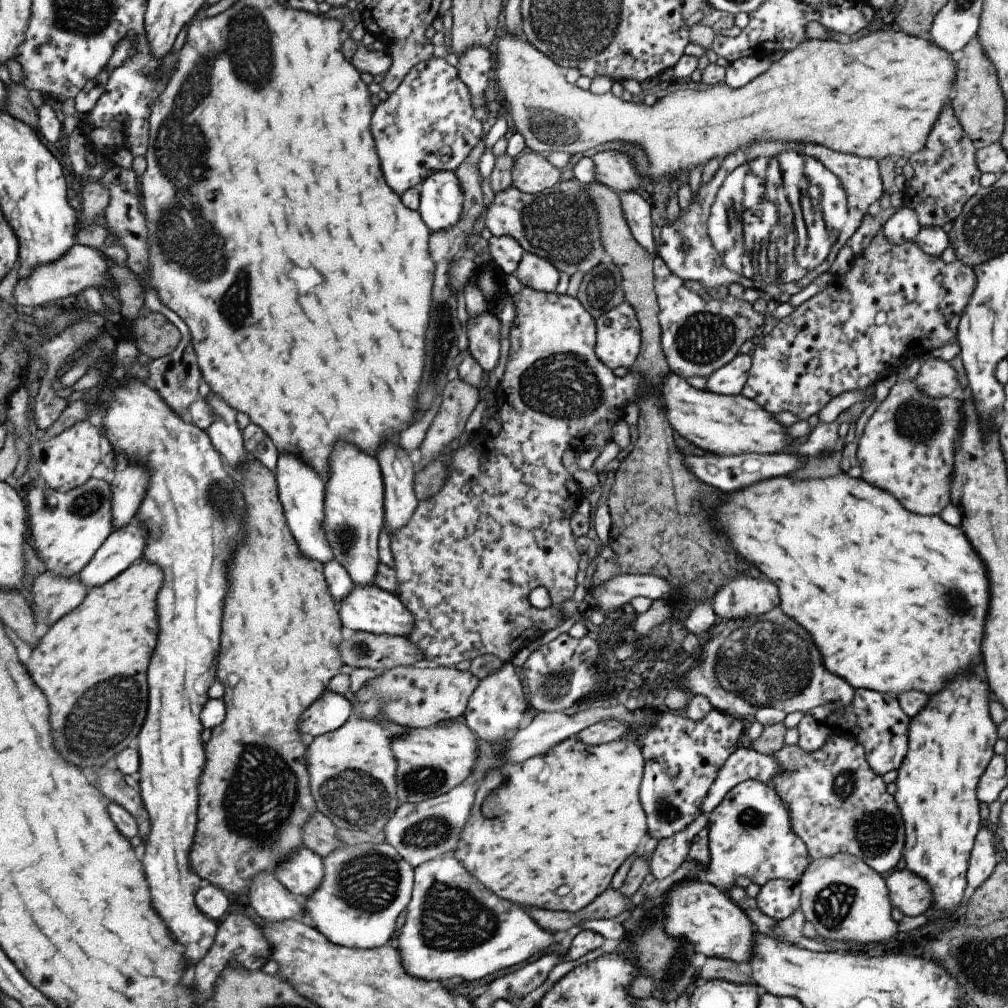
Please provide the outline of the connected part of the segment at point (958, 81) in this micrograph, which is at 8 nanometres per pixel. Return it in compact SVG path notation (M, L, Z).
M978 38L960 51L956 63L954 93L950 102L972 144L977 149L983 149L998 142L1005 129L1006 101L999 85L997 70Z

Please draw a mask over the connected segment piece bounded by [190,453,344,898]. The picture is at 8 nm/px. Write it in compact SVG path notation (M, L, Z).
M246 453L246 459L238 471L241 479L238 488L242 491L246 506L246 538L242 544L238 544L236 552L232 554L232 560L228 562L228 594L226 594L226 606L224 606L224 618L222 618L222 638L220 638L220 654L218 654L218 680L224 686L224 696L220 699L226 704L226 718L222 726L216 726L212 730L212 738L204 746L206 750L206 764L204 772L198 782L198 824L196 824L196 836L194 836L194 848L190 850L190 868L196 872L200 878L208 880L210 884L216 884L225 893L236 892L239 898L247 892L250 879L259 872L272 871L285 861L289 854L298 847L303 846L301 826L303 822L316 811L316 803L311 793L309 774L306 768L306 757L304 750L306 746L302 744L298 728L298 718L306 706L310 706L327 689L328 682L333 676L338 674L338 670L343 664L339 655L338 645L341 641L340 617L337 611L337 603L331 595L328 583L326 582L323 564L320 561L308 558L302 554L292 531L289 529L287 518L284 518L283 504L278 496L278 487L275 474L266 468L258 459Z

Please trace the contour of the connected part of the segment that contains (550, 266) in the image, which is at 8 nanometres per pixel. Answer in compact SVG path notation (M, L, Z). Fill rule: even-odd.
M525 252L515 270L515 276L524 286L538 292L556 291L560 275L553 262L531 252Z

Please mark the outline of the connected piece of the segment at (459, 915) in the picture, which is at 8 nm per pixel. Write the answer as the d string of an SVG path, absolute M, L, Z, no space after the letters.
M452 854L423 862L414 869L415 881L406 907L404 926L393 940L402 956L404 970L420 980L442 982L454 976L466 982L486 978L494 972L528 962L538 952L544 952L558 938L544 930L522 907L498 898L474 875L471 875Z

